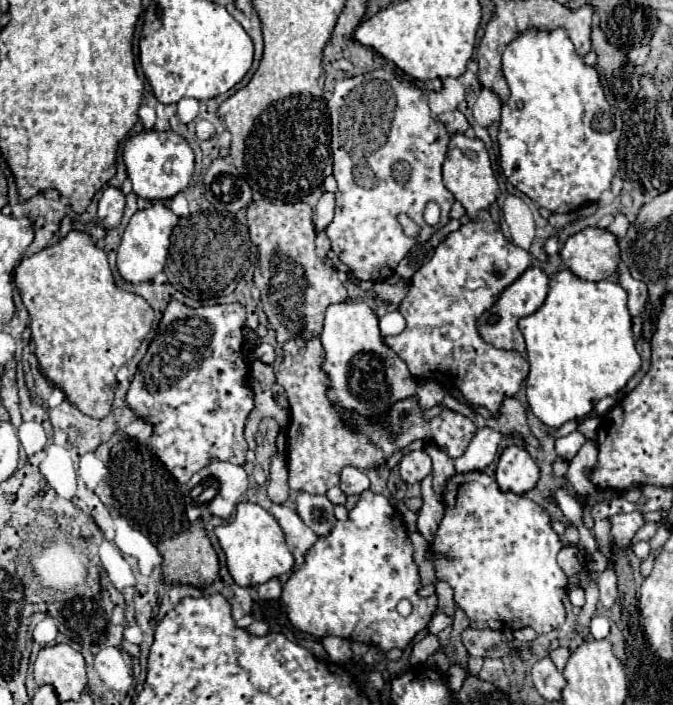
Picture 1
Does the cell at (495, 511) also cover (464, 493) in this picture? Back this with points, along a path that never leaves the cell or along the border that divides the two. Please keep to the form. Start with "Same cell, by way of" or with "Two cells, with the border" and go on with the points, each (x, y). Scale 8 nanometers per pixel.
Same cell, by way of (478, 496)

